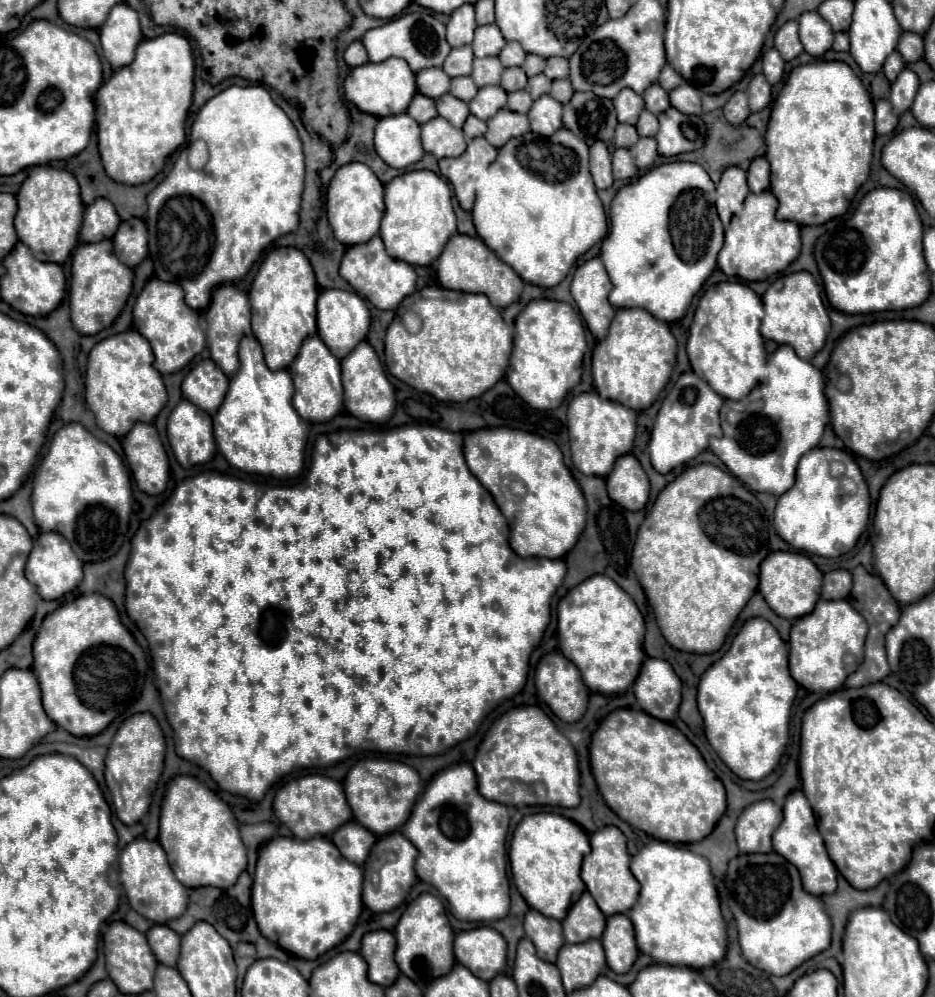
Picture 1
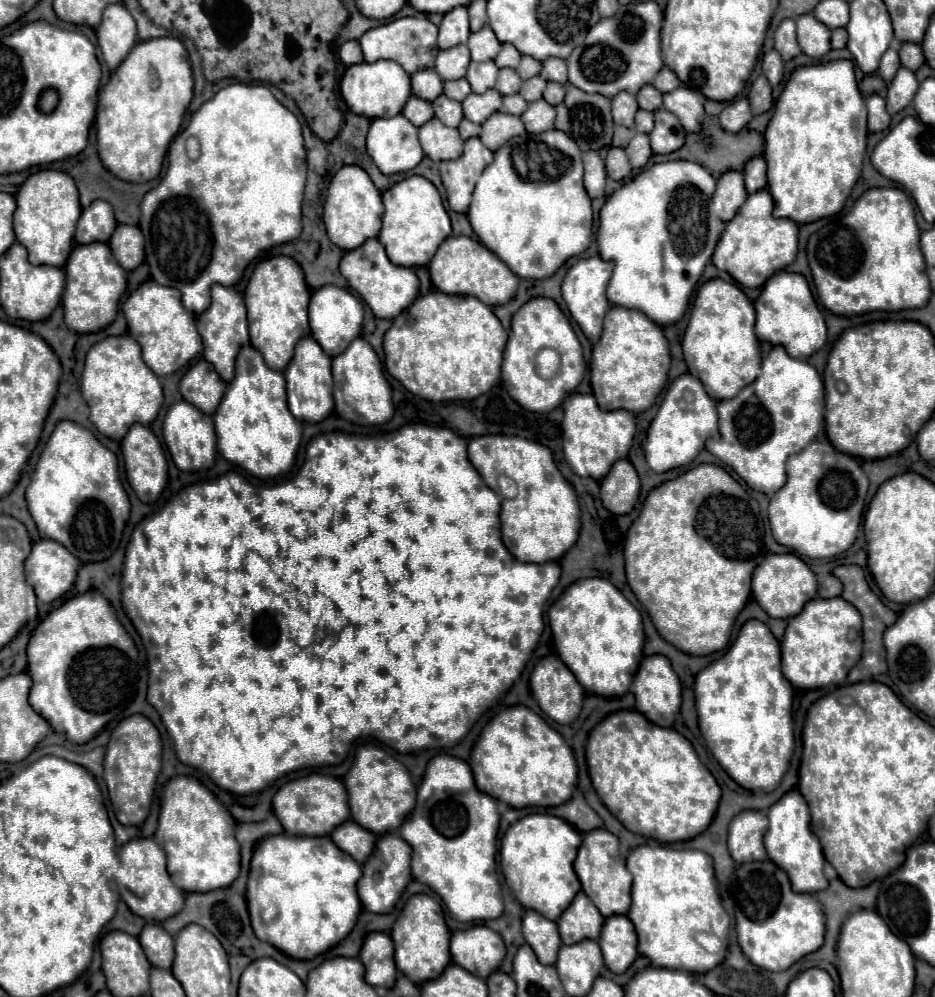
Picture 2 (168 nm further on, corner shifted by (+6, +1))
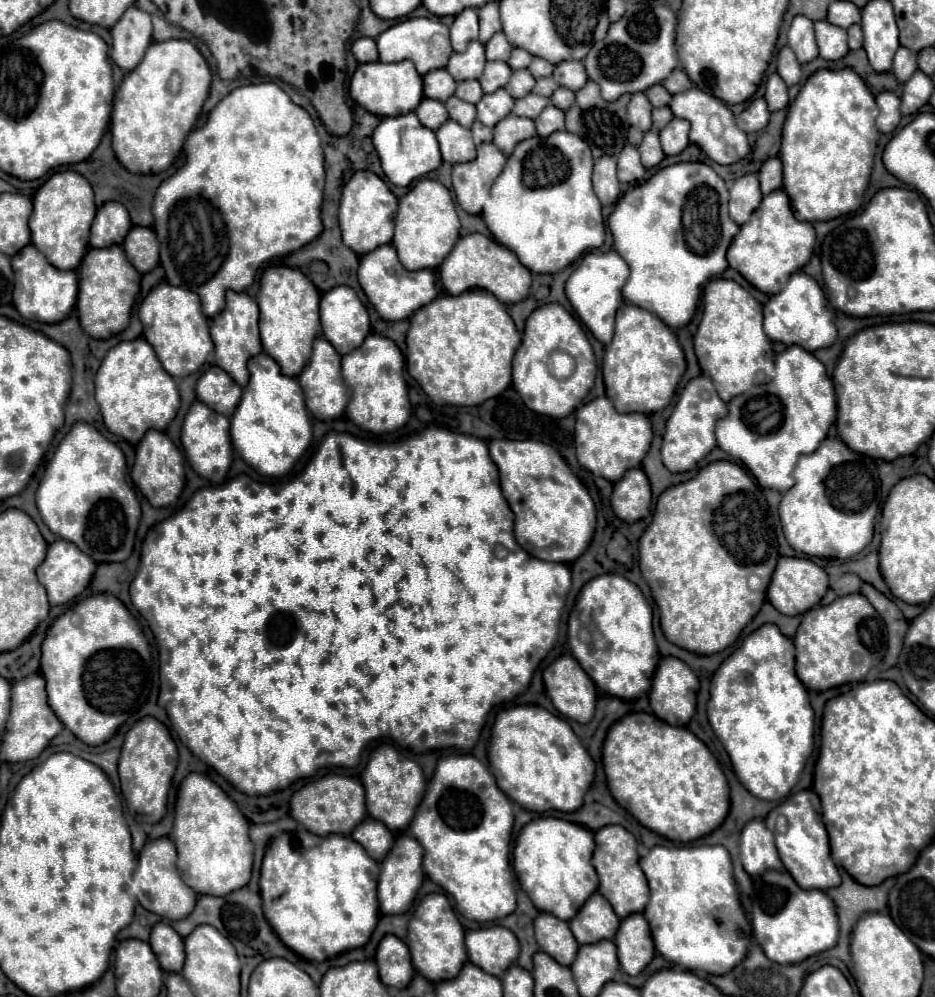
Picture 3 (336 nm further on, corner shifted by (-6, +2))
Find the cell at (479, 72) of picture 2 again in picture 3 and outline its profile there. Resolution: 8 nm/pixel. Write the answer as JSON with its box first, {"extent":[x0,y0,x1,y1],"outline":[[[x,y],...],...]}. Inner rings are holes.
{"extent":[480,62,512,94],"outline":[[[486,62],[484,74],[480,78],[484,94],[492,94],[498,88],[504,88],[510,74],[512,74],[512,68],[506,62]]]}

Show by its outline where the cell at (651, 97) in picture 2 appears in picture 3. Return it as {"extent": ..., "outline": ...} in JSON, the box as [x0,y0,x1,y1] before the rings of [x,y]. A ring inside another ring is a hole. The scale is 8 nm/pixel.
{"extent":[646,84,672,106],"outline":[[[656,84],[656,86],[652,86],[652,88],[648,88],[646,90],[646,96],[648,96],[648,100],[650,100],[650,104],[652,106],[668,106],[668,102],[672,100],[672,94],[668,94],[668,90],[662,86],[662,84]]]}

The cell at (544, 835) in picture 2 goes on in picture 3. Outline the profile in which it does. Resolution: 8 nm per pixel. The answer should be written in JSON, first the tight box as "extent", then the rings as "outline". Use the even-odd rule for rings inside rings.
{"extent":[514,816,598,920],"outline":[[[542,816],[528,822],[514,844],[514,870],[520,886],[542,912],[556,914],[560,920],[572,920],[580,906],[596,892],[598,878],[590,864],[594,852],[594,834],[584,826],[562,818]]]}

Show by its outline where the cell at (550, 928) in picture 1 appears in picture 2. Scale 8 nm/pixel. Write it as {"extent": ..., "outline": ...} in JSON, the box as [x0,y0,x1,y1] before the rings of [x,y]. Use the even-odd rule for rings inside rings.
{"extent":[522,911,562,965],"outline":[[[526,911],[522,919],[522,933],[524,933],[526,943],[532,947],[532,951],[540,959],[540,963],[544,965],[556,963],[556,955],[562,941],[560,941],[558,927],[554,921],[544,919],[536,911]]]}

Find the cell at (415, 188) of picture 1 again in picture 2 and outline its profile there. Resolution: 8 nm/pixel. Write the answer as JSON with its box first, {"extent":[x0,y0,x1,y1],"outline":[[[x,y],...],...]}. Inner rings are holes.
{"extent":[378,175,452,267],"outline":[[[414,175],[384,191],[382,199],[384,225],[378,239],[386,247],[388,259],[402,267],[426,267],[436,249],[440,247],[440,243],[452,233],[450,217],[442,205],[438,189],[428,179]]]}

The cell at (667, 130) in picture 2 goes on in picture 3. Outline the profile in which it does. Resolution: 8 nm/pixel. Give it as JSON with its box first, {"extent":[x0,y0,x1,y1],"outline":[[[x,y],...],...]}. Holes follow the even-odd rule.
{"extent":[660,118,690,156],"outline":[[[672,118],[664,130],[660,130],[660,142],[662,150],[666,156],[680,154],[688,146],[688,132],[690,132],[690,122],[684,118]]]}

